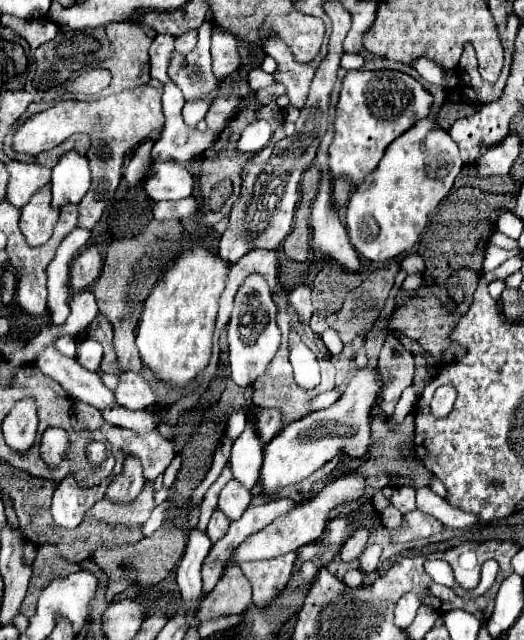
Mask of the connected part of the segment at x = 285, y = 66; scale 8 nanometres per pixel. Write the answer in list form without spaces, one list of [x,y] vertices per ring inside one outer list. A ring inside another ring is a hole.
[[[277,36],[267,38],[265,44],[263,44],[267,56],[271,56],[277,62],[277,72],[273,74],[275,80],[281,82],[287,88],[287,94],[291,98],[291,104],[297,106],[299,110],[307,102],[309,86],[311,86],[311,80],[315,76],[317,66],[321,64],[323,56],[327,56],[327,42],[329,42],[329,36],[325,36],[323,46],[321,46],[321,52],[311,62],[307,62],[307,64],[299,64],[293,58],[289,46],[281,46],[281,38],[277,38]]]

